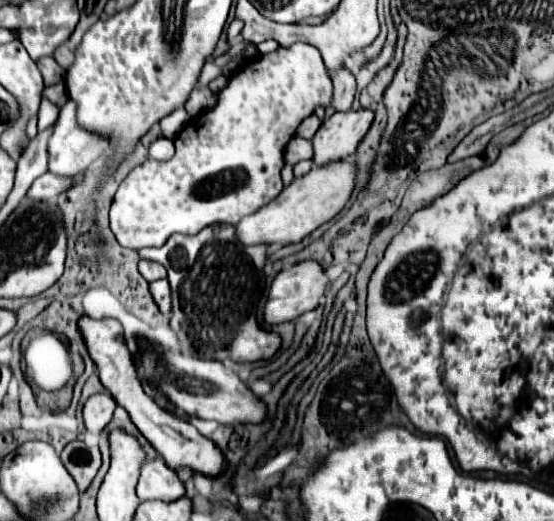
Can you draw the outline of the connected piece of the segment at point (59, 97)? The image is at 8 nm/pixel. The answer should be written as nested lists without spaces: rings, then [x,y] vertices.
[[[57,83],[57,85],[45,87],[43,95],[45,95],[51,103],[55,103],[57,107],[61,107],[61,105],[69,99],[69,97],[67,97],[67,89],[65,89],[65,83]]]

